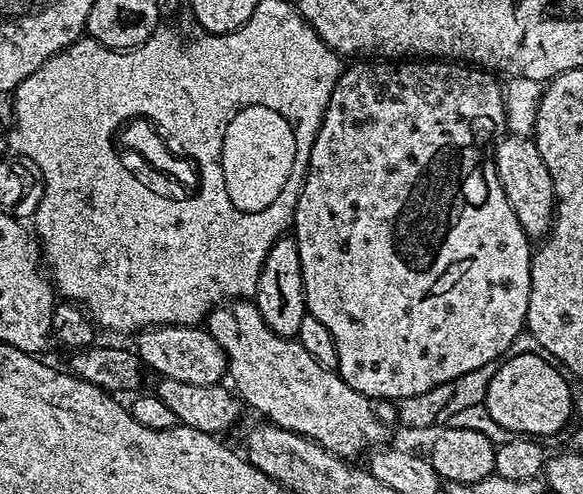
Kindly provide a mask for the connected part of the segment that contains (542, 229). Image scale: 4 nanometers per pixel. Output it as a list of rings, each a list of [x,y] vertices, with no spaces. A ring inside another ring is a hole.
[[[506,136],[493,147],[492,153],[496,172],[500,176],[500,184],[504,188],[504,196],[508,196],[508,204],[512,212],[516,212],[516,220],[520,220],[520,228],[524,228],[526,237],[531,240],[545,239],[550,233],[551,226],[554,225],[556,203],[552,176],[536,144],[530,138]]]

